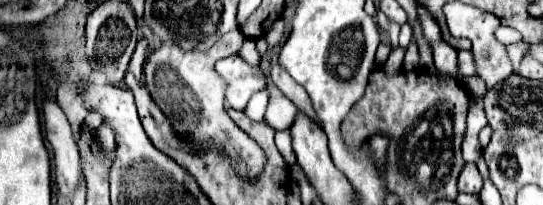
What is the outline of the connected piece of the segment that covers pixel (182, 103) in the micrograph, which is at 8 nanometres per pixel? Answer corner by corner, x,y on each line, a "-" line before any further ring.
234,30
224,34
208,50
180,50
178,44
162,44
144,62
144,82
156,104
174,122
176,132
186,132
200,142
224,144
236,168
252,168
252,174
260,174
264,168
264,152
224,112
224,80
214,72
214,62
236,54
242,40
244,34

